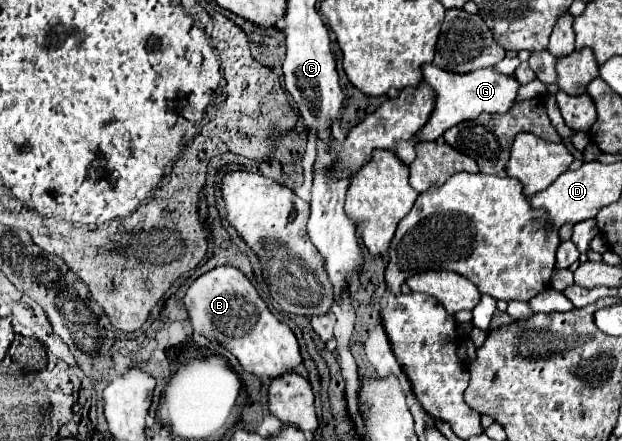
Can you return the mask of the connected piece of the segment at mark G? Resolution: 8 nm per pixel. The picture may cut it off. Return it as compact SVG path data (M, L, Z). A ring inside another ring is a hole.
M422 65L424 81L432 85L436 91L436 109L432 113L430 123L424 125L424 129L418 133L416 139L422 141L436 141L442 137L442 133L466 119L476 119L480 113L506 113L514 103L520 89L520 83L514 75L504 75L496 71L494 67L488 69L476 69L472 73L450 73L436 65ZM442 121L442 123L436 123Z

